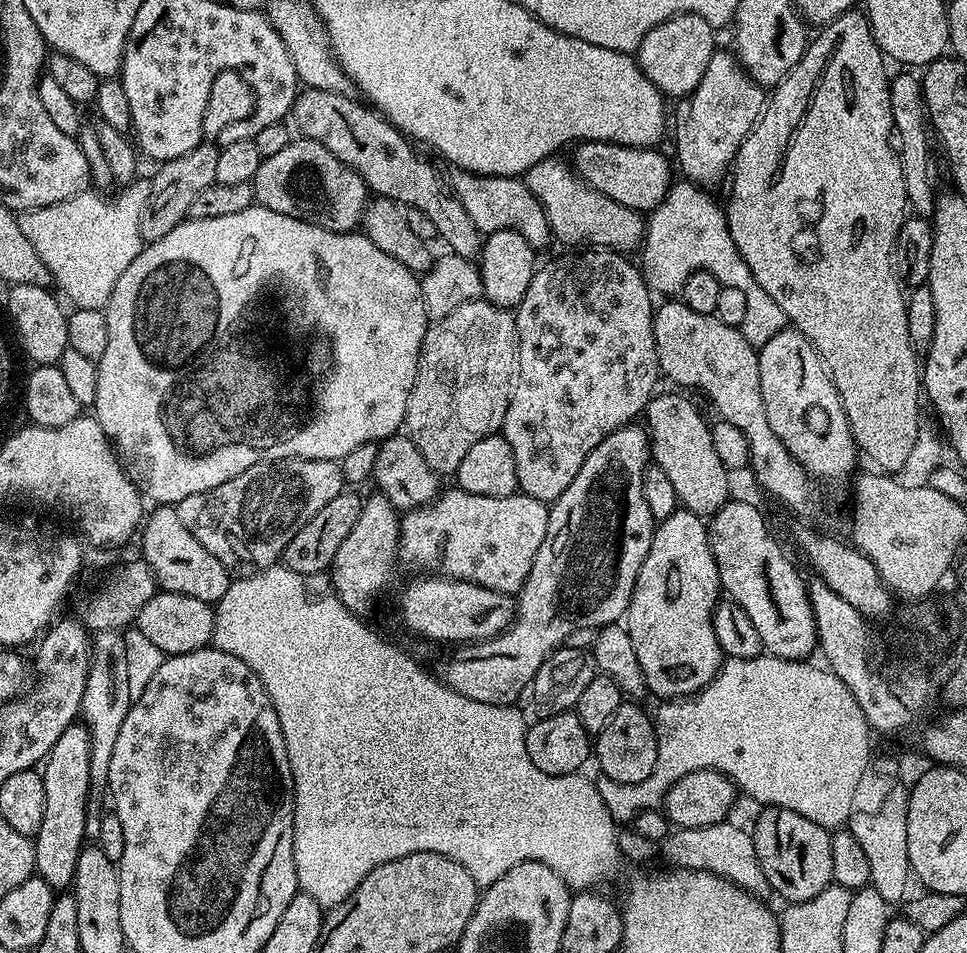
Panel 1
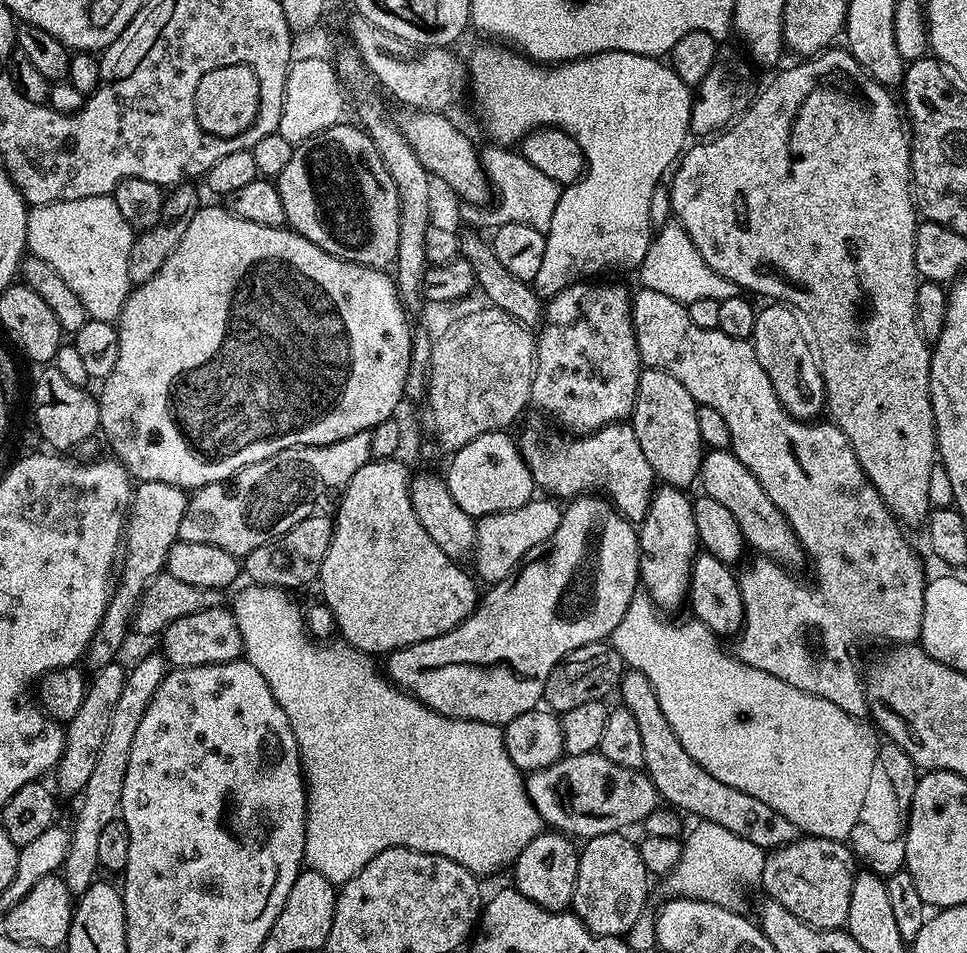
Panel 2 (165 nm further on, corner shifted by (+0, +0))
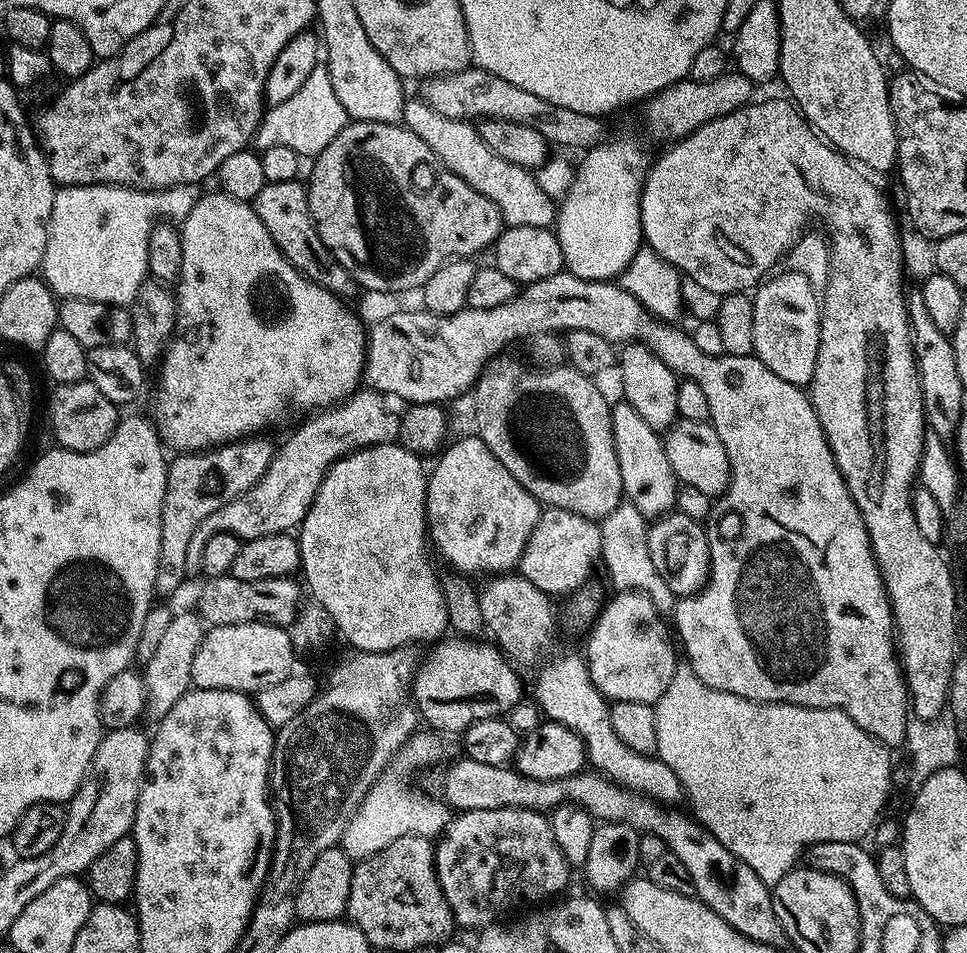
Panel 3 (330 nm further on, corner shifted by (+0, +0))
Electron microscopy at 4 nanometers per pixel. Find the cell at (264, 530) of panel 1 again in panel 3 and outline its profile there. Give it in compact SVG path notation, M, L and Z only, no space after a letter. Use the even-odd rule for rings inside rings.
M358 390L341 406L307 419L310 421L302 425L281 448L275 449L268 468L249 489L222 506L222 510L214 510L214 514L210 514L210 518L206 518L206 522L194 530L190 538L190 550L186 550L186 566L189 570L199 569L202 550L206 542L214 538L214 534L234 534L243 542L295 529L311 510L324 476L334 464L351 452L372 448L376 444L390 444L399 437L400 418L397 409L392 409L381 393L364 391Z

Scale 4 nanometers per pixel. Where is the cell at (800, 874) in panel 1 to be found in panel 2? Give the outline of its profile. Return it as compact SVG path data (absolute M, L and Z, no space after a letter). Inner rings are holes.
M804 836L767 853L762 887L771 899L810 926L840 930L848 923L850 892L857 871L857 857L847 843Z

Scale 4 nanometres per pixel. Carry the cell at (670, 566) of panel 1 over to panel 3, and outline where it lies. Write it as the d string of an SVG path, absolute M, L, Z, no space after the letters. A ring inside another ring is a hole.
M626 402L612 404L612 429L616 442L619 466L622 470L622 484L627 503L633 504L646 518L663 518L676 508L678 481L670 458L666 458L665 441L642 422L634 406Z

